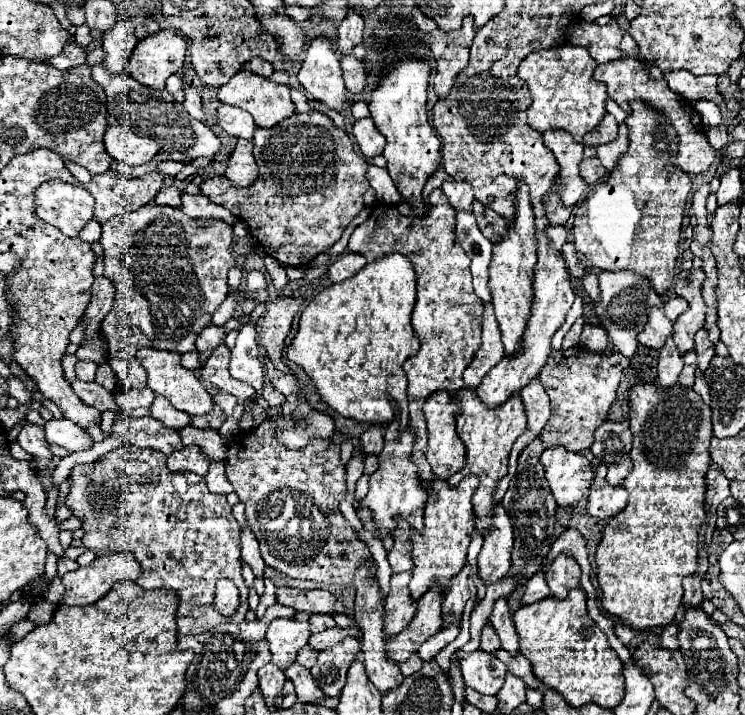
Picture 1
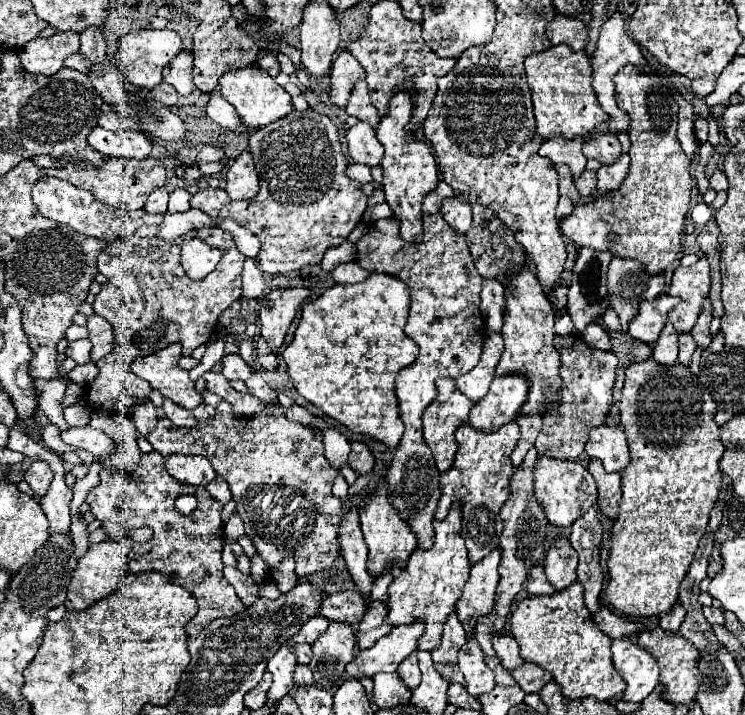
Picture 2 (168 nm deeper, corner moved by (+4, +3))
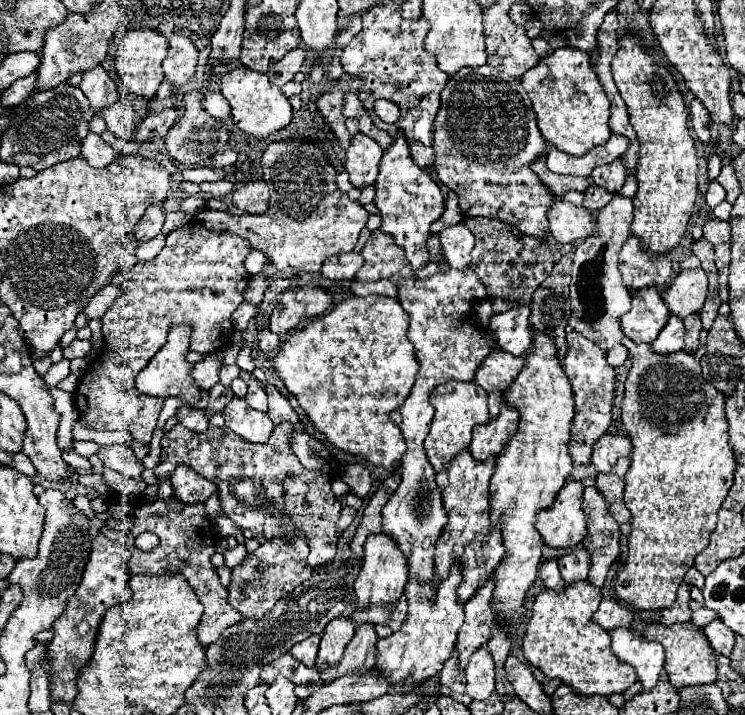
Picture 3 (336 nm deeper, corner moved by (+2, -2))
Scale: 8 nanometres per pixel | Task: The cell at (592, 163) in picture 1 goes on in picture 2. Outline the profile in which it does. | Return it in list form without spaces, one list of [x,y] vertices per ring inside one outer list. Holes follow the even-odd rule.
[[[584,171],[582,175],[580,175],[580,179],[576,181],[576,189],[580,191],[580,195],[582,197],[590,197],[590,195],[594,195],[594,191],[596,191],[596,173],[594,171]]]

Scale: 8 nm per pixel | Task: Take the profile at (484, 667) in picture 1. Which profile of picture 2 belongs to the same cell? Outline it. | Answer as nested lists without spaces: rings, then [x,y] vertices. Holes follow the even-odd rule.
[[[470,639],[460,649],[458,665],[466,679],[466,689],[472,697],[490,693],[490,689],[494,689],[494,671],[486,665],[486,655],[482,653],[476,639]]]

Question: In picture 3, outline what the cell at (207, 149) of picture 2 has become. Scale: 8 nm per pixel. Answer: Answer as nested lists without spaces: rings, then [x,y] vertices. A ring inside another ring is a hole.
[[[226,150],[226,152],[216,154],[216,158],[212,158],[212,166],[214,168],[226,168],[226,166],[232,166],[236,160],[238,160],[238,152],[236,150]]]

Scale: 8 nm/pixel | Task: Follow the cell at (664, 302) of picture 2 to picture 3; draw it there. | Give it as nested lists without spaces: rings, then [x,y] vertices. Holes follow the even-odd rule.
[[[656,286],[632,292],[632,310],[622,316],[622,332],[636,344],[652,344],[664,324],[670,318],[670,310],[664,304]]]

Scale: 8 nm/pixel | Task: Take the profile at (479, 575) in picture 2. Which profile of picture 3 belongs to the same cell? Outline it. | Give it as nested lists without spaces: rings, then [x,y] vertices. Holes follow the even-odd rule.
[[[494,576],[488,578],[484,586],[476,590],[476,594],[466,602],[464,624],[458,632],[460,650],[460,666],[466,666],[468,658],[490,640],[490,630],[496,620],[496,610],[492,610],[492,590],[494,590]]]

